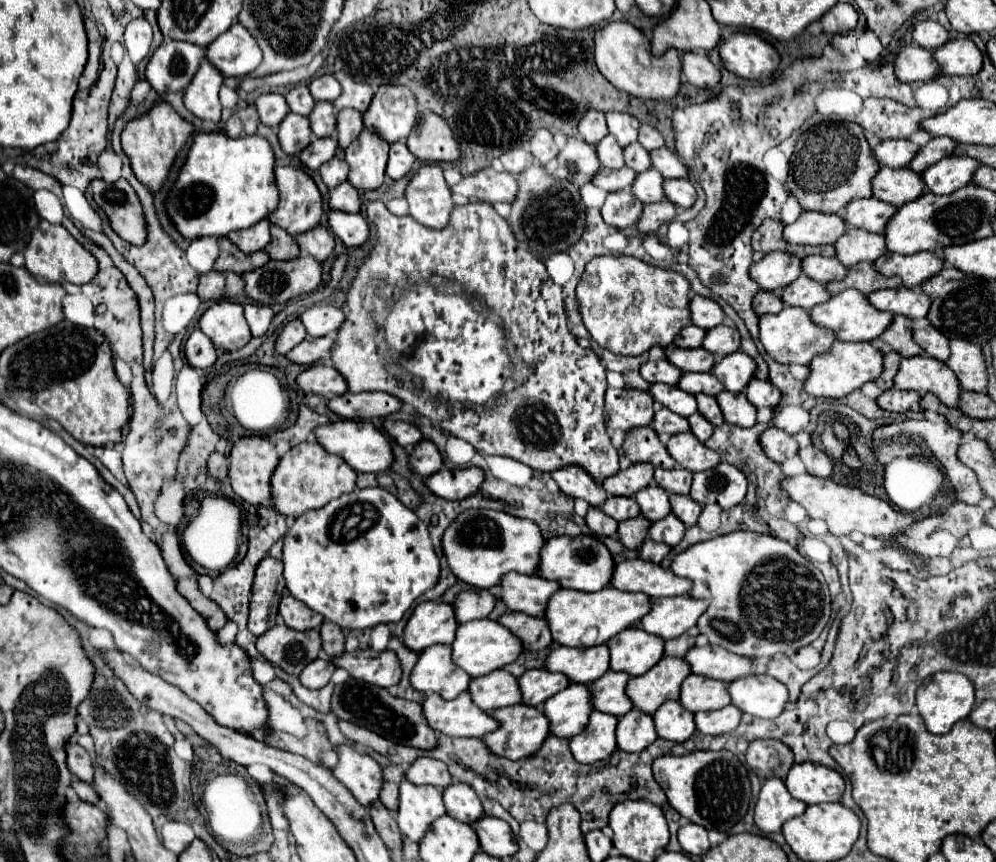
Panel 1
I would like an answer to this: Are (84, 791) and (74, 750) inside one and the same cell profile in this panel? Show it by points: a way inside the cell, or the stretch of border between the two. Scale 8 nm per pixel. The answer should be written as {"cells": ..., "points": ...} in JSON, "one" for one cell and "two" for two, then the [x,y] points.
{"cells":"two","points":[[73,778],[79,779],[81,782],[87,784],[92,784]]}

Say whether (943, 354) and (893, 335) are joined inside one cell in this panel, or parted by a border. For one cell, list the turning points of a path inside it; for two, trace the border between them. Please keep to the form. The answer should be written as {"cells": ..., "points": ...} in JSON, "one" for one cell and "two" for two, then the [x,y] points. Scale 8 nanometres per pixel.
{"cells":"two","points":[[913,332],[914,341],[917,342],[919,346],[921,346],[925,354]]}

